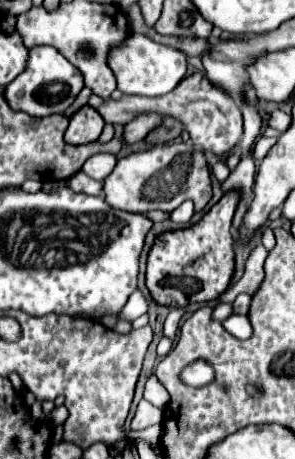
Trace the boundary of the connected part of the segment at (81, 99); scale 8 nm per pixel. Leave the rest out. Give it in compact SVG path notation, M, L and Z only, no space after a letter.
M84 87L75 98L73 104L63 113L66 117L70 118L78 109L87 103L89 96L92 92L89 88Z

